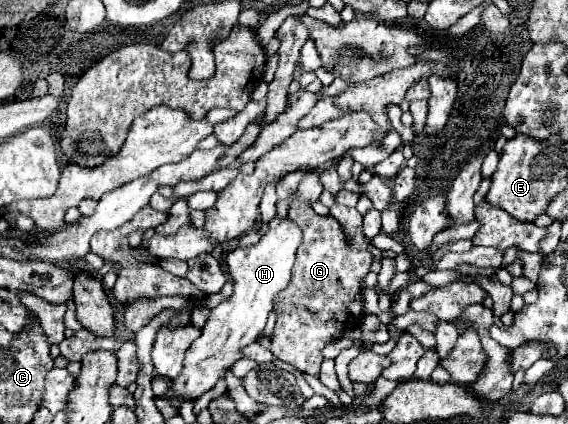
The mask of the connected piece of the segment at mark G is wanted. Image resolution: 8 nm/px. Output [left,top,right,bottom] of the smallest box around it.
[269,202,372,376]

